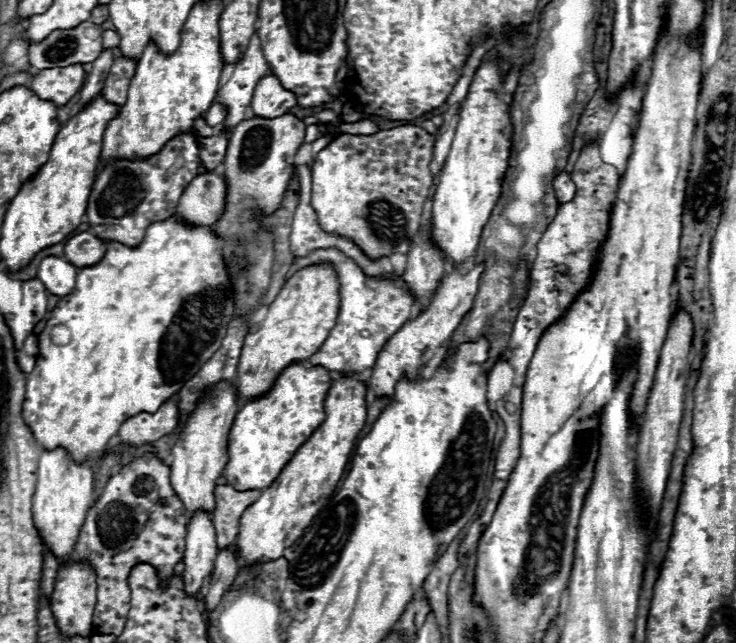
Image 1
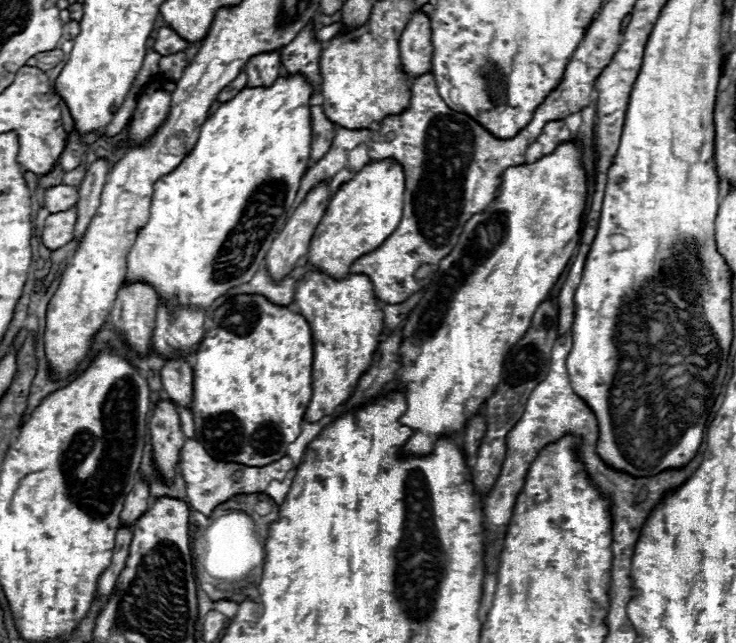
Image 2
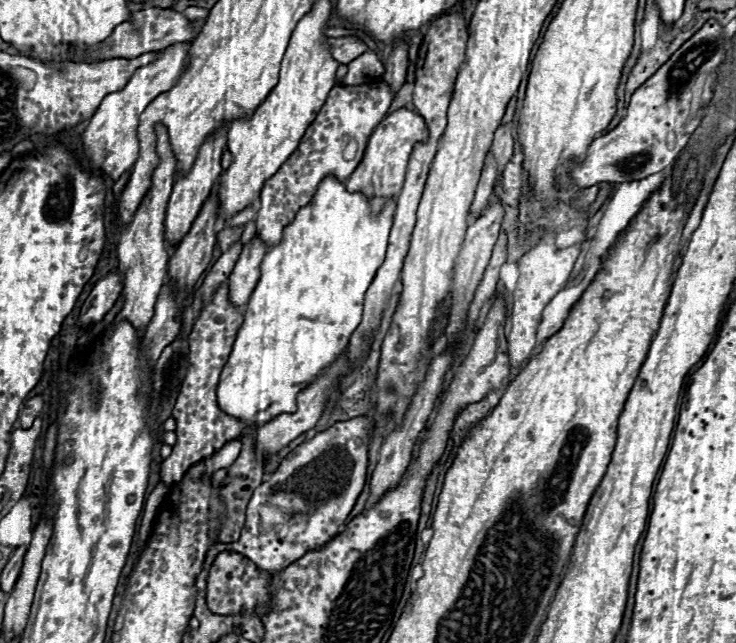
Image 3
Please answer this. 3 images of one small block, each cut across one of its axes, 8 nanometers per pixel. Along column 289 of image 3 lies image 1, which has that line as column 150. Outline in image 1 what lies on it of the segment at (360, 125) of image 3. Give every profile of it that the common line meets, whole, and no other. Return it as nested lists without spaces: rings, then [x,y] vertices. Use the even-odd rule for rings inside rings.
[[[180,134],[166,142],[164,150],[152,158],[130,162],[130,160],[114,160],[108,168],[100,170],[86,208],[88,222],[94,226],[96,236],[100,240],[118,240],[128,248],[136,248],[142,244],[142,236],[152,222],[166,220],[174,214],[174,208],[192,182],[198,176],[200,158],[198,144],[192,134]]]

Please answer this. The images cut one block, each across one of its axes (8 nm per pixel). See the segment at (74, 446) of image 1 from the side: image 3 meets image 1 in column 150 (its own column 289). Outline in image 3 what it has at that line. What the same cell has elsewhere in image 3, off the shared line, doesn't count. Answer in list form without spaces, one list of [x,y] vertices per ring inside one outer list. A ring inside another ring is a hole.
[[[326,176],[318,184],[312,202],[298,210],[294,222],[284,228],[282,240],[264,256],[262,276],[250,296],[232,354],[220,374],[218,406],[230,416],[248,420],[248,426],[262,426],[282,412],[294,412],[296,394],[348,346],[352,332],[362,322],[364,294],[384,262],[396,212],[396,200],[388,198],[380,214],[374,216],[368,200],[366,194],[348,192],[344,182]]]

